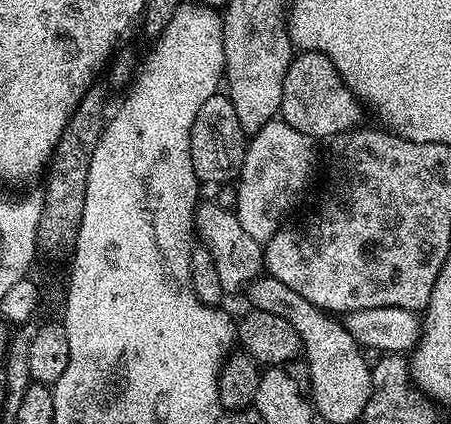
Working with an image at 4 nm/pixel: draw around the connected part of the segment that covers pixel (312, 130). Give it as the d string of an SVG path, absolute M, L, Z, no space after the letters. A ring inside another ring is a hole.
M315 55L292 58L289 73L285 73L285 85L281 89L278 118L293 125L297 133L305 133L316 141L334 140L364 122L363 110L364 104L345 85L329 57Z

